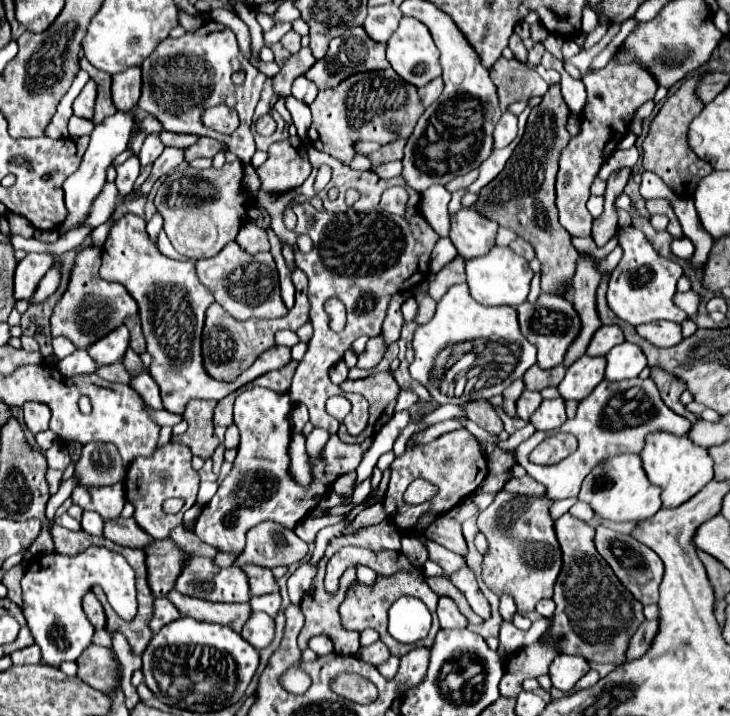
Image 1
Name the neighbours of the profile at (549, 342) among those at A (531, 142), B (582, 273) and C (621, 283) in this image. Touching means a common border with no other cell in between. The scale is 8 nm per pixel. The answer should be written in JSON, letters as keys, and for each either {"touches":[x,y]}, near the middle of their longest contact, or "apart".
{"A":{"touches":[556,294]},"B":{"touches":[579,329]},"C":"apart"}

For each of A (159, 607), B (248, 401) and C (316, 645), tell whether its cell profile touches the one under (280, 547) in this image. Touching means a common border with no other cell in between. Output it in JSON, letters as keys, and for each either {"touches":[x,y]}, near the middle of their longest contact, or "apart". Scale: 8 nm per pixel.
{"A":"apart","B":{"touches":[258,524]},"C":"apart"}

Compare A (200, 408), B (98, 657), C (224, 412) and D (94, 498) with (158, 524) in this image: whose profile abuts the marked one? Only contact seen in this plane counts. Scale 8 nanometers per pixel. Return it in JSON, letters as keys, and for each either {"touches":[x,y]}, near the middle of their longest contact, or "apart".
{"A":{"touches":[183,444]},"B":"apart","C":"apart","D":{"touches":[123,491]}}

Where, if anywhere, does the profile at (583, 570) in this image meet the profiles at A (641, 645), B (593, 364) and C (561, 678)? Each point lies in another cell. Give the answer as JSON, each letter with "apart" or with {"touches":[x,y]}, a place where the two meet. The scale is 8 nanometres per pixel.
{"A":{"touches":[630,640]},"B":"apart","C":{"touches":[575,655]}}

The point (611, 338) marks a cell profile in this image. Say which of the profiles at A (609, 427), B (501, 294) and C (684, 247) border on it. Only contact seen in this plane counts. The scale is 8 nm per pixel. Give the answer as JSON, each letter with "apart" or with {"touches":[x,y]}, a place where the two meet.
{"A":"apart","B":"apart","C":"apart"}

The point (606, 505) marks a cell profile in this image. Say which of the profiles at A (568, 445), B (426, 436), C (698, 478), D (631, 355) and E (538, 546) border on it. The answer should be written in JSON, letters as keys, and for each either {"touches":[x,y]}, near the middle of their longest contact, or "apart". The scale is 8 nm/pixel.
{"A":"apart","B":"apart","C":{"touches":[649,481]},"D":"apart","E":"apart"}

